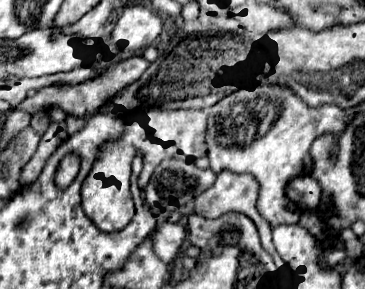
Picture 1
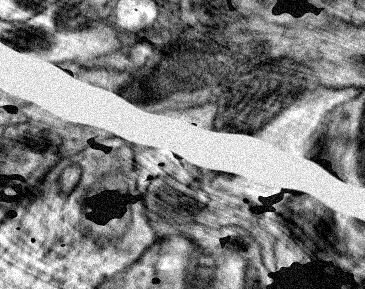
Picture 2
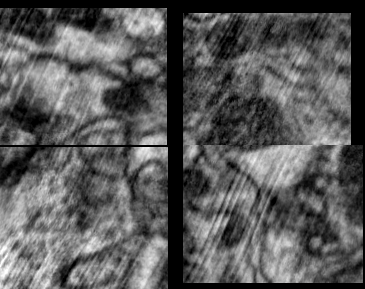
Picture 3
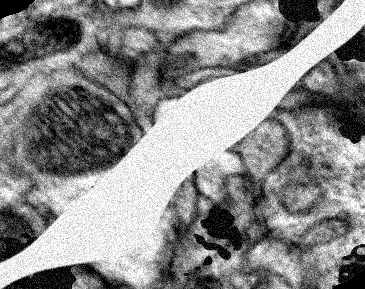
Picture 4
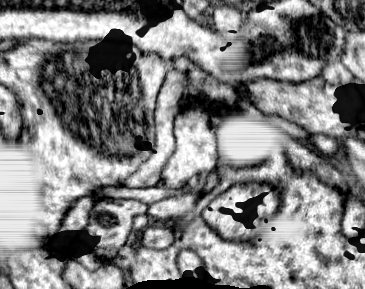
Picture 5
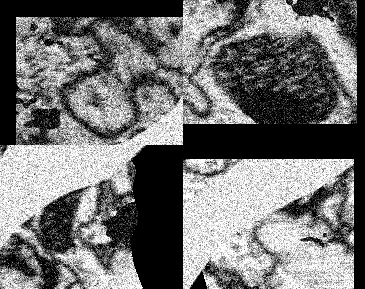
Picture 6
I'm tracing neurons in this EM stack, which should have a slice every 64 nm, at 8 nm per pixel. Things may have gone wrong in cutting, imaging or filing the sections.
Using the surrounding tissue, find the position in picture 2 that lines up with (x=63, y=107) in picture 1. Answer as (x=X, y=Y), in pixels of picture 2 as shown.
(x=58, y=131)

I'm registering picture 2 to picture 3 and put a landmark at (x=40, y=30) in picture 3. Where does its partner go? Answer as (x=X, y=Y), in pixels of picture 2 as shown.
(x=46, y=44)

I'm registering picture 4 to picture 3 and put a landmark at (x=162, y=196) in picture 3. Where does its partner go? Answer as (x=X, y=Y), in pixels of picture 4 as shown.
(x=238, y=209)

